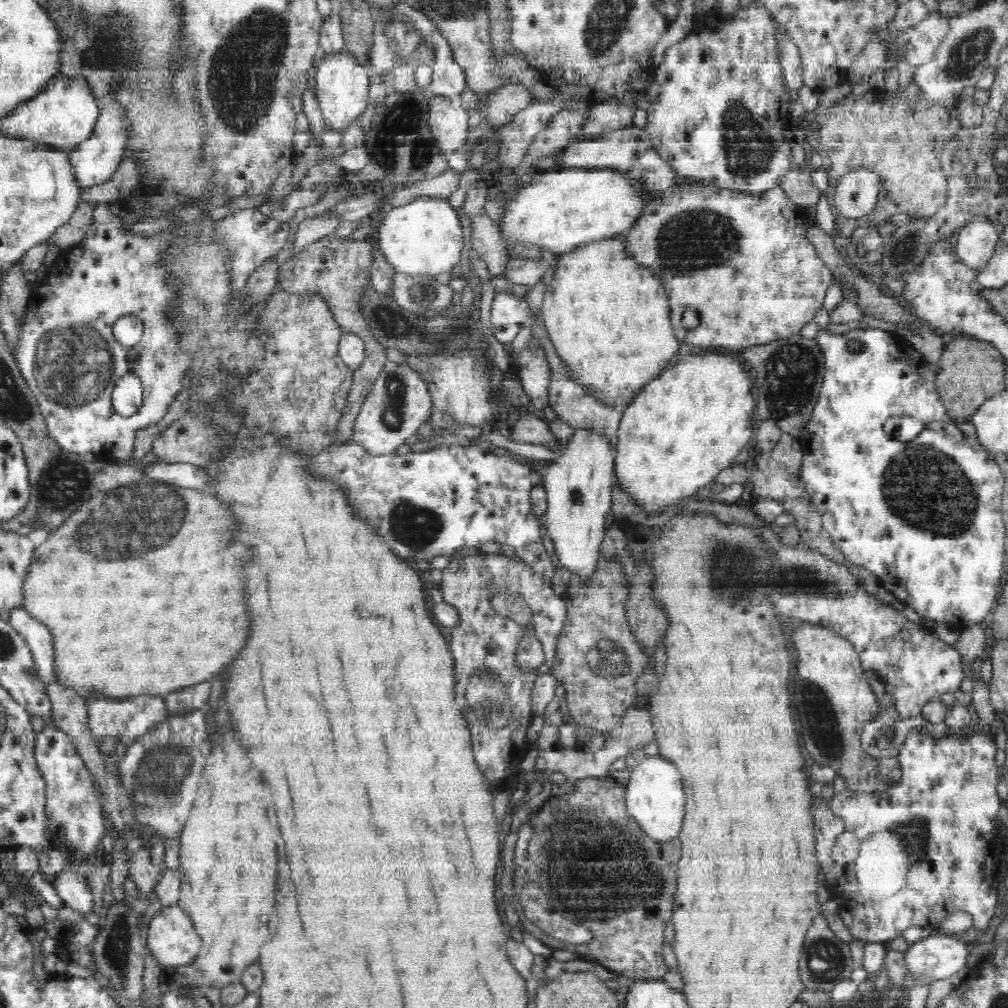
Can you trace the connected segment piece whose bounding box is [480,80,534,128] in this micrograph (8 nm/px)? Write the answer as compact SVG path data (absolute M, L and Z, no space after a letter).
M514 80L506 86L502 86L502 88L498 88L498 90L492 92L488 100L480 102L480 111L484 112L490 125L494 128L499 128L508 124L518 111L528 107L530 102L534 101L534 99L530 99L530 94L530 91L528 91L524 85L521 85L519 82Z

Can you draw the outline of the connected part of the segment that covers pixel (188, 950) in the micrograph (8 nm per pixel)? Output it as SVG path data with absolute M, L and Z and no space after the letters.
M177 904L169 907L156 907L152 912L152 918L147 924L145 946L161 966L162 969L168 966L190 965L201 951L201 937L197 935L193 921L184 909Z

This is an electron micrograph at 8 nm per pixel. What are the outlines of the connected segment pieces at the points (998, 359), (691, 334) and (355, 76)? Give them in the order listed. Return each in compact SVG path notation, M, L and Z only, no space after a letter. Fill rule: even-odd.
M976 337L948 339L936 365L935 384L941 403L955 422L971 420L972 415L988 398L1005 390L1006 360L990 342L978 342Z
M676 176L674 184L664 190L658 200L648 202L644 214L629 230L630 233L626 234L626 253L636 263L642 265L662 281L662 287L670 304L673 328L680 342L693 344L695 349L726 348L727 351L741 350L799 334L800 330L813 320L816 312L823 308L828 288L834 283L832 281L836 280L824 261L818 257L814 245L808 241L806 230L802 228L802 224L798 224L798 218L806 220L804 207L796 206L792 200L789 200L785 189L782 189L780 185L775 185L774 188L767 189L766 192L752 193L742 192L738 189L718 188L717 185L703 184L703 182L698 181L688 183L687 177ZM686 310L695 310L698 313L699 325L696 328L685 328L682 325L682 314Z
M342 52L326 56L316 72L315 95L323 116L325 130L341 133L352 120L359 119L368 104L368 87L371 70L369 66L360 68L356 58Z

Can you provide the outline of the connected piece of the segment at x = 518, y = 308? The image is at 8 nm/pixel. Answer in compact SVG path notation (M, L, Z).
M496 292L491 304L490 320L493 335L507 346L519 337L519 332L529 322L529 308L519 296Z

